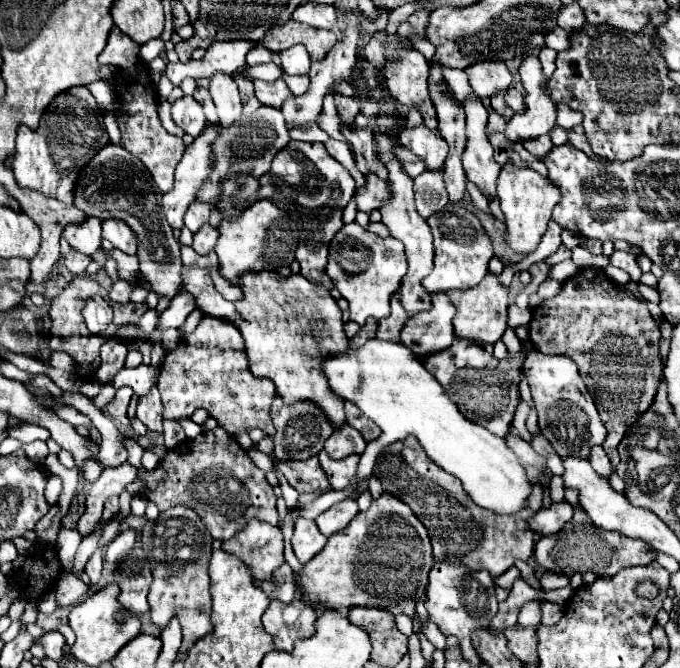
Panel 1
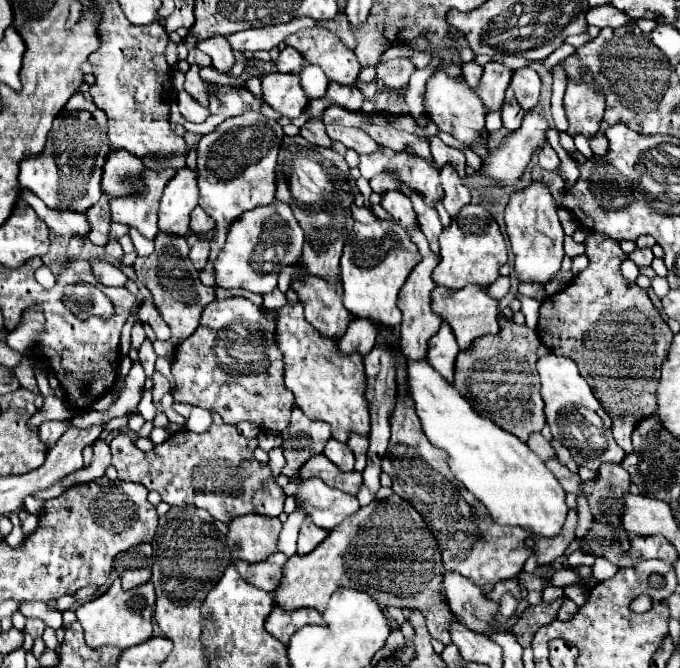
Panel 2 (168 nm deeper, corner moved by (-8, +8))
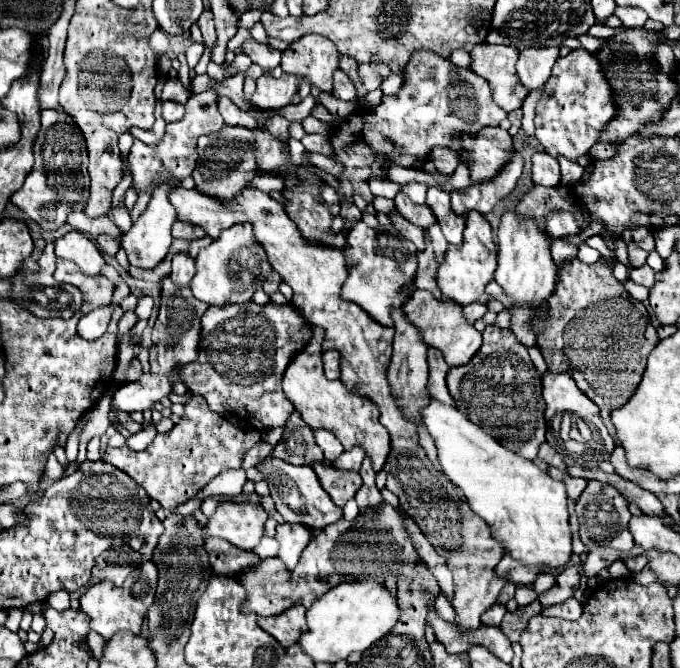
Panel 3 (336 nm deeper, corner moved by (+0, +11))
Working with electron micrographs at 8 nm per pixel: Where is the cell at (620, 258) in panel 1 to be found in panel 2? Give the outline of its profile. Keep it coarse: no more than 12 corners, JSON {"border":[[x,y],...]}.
{"border":[[635,249],[629,253],[637,267],[651,265],[651,249]]}

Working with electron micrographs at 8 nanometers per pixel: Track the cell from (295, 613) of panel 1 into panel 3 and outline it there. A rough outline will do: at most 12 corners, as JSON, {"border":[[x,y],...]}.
{"border":[[295,604],[257,622],[283,646],[307,628],[305,608]]}

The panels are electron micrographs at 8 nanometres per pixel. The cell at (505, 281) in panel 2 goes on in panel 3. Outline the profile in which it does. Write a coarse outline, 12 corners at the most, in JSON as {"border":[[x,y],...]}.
{"border":[[473,302],[465,306],[465,320],[475,324],[487,306]]}

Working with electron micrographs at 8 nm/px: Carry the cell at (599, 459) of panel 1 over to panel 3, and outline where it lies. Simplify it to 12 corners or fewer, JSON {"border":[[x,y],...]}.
{"border":[[591,480],[577,500],[585,554],[631,550],[631,512],[611,484]]}

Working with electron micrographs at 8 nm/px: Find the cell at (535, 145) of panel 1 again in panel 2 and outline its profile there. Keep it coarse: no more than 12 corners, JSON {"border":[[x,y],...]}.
{"border":[[549,141],[539,149],[539,165],[557,171],[559,157]]}

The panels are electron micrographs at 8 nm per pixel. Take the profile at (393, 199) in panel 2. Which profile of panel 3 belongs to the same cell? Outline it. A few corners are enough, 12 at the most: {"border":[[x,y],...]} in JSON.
{"border":[[399,212],[389,214],[393,226],[417,250],[425,250],[425,230]]}

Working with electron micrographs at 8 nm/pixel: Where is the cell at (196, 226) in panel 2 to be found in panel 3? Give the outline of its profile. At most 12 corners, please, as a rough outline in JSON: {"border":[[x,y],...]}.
{"border":[[175,222],[171,236],[191,242],[205,230],[189,222]]}

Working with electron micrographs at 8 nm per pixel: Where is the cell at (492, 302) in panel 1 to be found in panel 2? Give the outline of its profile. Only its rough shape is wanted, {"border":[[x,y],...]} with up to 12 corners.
{"border":[[435,287],[433,311],[461,351],[499,331],[487,287]]}

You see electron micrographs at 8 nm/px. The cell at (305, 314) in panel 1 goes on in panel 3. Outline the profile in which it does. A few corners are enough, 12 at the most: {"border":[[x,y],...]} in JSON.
{"border":[[321,328],[291,360],[283,392],[313,430],[345,450],[365,448],[373,470],[389,432],[369,398],[325,378]]}

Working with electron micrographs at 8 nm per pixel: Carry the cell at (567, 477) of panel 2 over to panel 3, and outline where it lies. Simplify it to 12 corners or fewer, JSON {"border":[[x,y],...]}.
{"border":[[563,474],[567,496],[577,500],[587,480]]}

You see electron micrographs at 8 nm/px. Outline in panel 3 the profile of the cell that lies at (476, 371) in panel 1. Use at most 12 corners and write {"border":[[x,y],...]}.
{"border":[[487,326],[447,372],[457,410],[527,460],[545,400],[527,348]]}

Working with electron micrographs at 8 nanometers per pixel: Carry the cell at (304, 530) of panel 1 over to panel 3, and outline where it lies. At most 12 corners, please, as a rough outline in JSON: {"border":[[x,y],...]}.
{"border":[[301,524],[277,526],[277,558],[293,570],[311,540]]}

